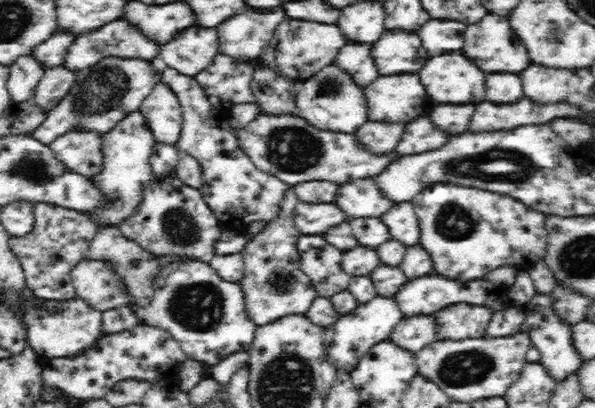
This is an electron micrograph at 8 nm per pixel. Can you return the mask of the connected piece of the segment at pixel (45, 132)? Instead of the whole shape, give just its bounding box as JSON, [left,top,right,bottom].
[32,56,161,145]

